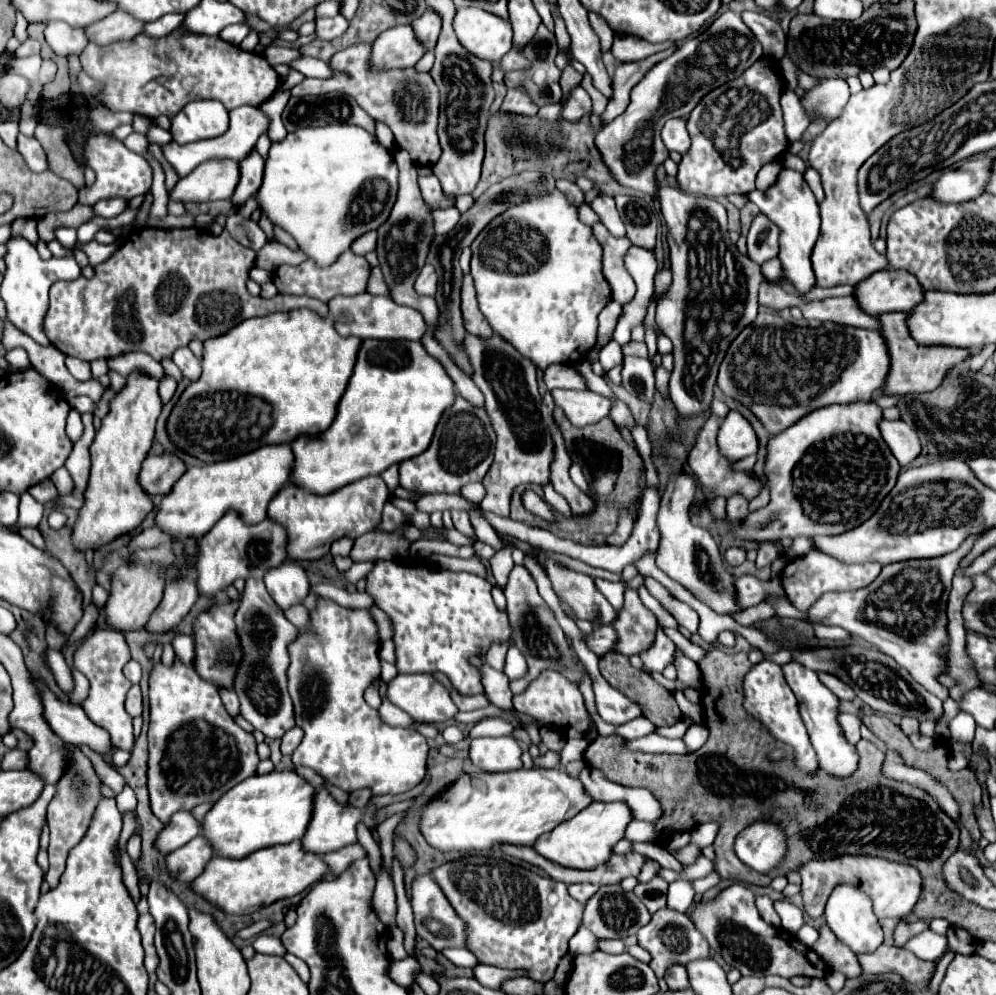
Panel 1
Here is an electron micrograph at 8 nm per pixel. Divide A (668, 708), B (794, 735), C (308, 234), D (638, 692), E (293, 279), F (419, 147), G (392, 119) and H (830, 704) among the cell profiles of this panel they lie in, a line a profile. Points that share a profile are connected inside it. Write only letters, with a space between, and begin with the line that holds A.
A D
B
C
E
F G
H

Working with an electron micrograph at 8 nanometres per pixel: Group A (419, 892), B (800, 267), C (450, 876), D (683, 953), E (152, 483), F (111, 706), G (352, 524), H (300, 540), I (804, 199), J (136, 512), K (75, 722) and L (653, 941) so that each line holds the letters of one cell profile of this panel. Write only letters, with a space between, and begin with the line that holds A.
A
B I
C
D L
E
F
G H
J
K

